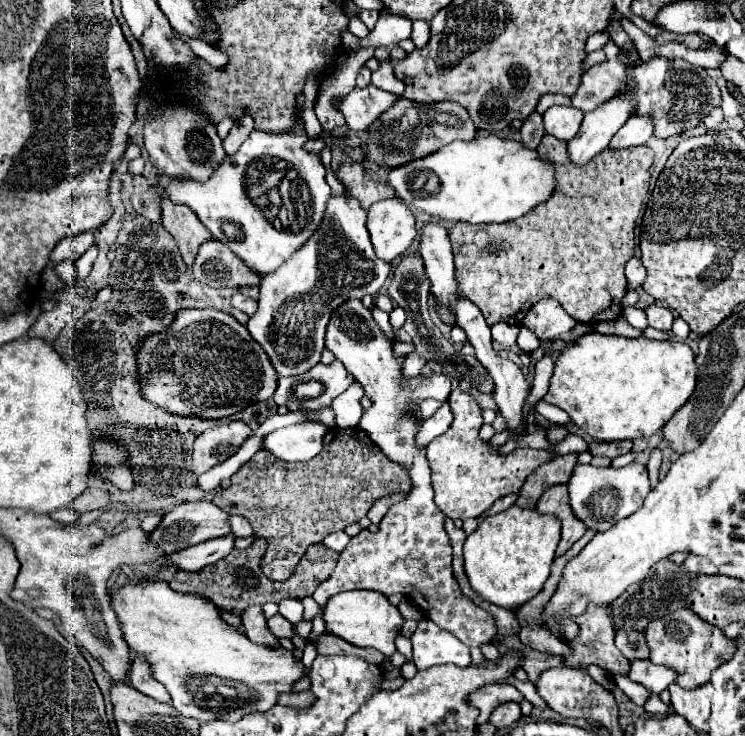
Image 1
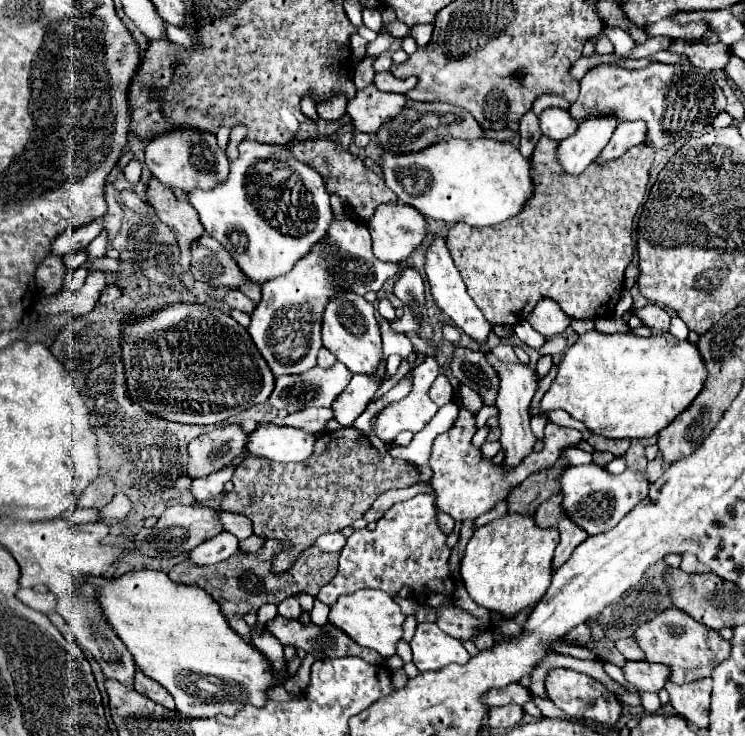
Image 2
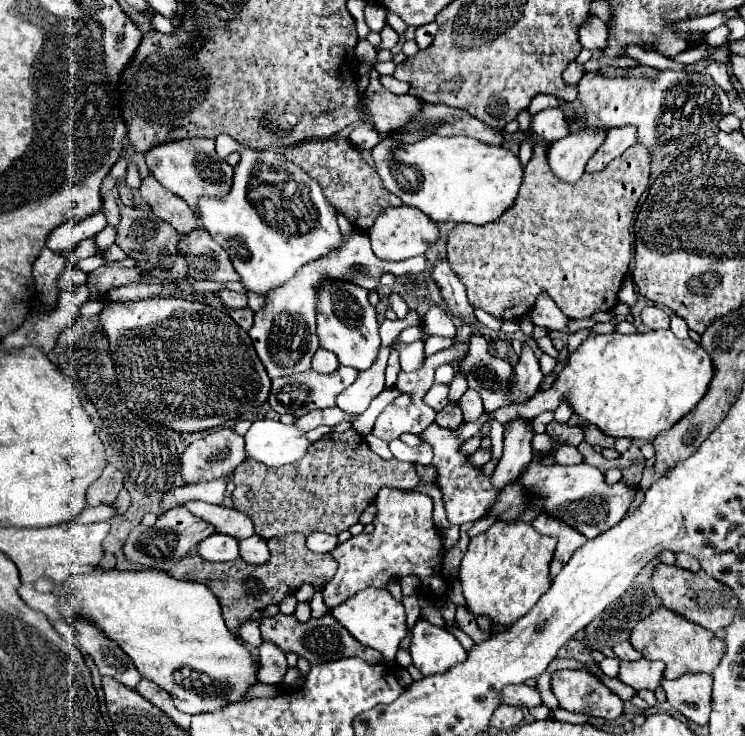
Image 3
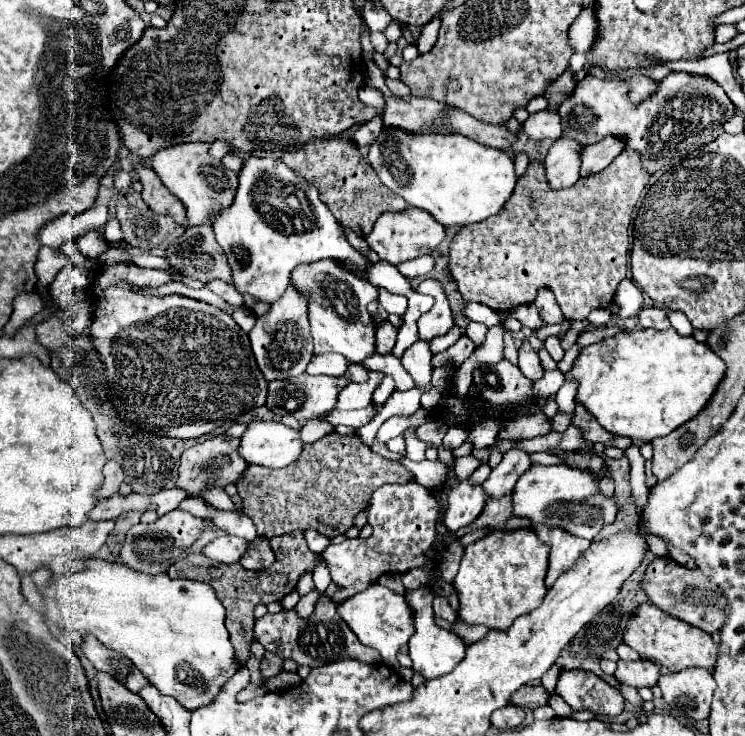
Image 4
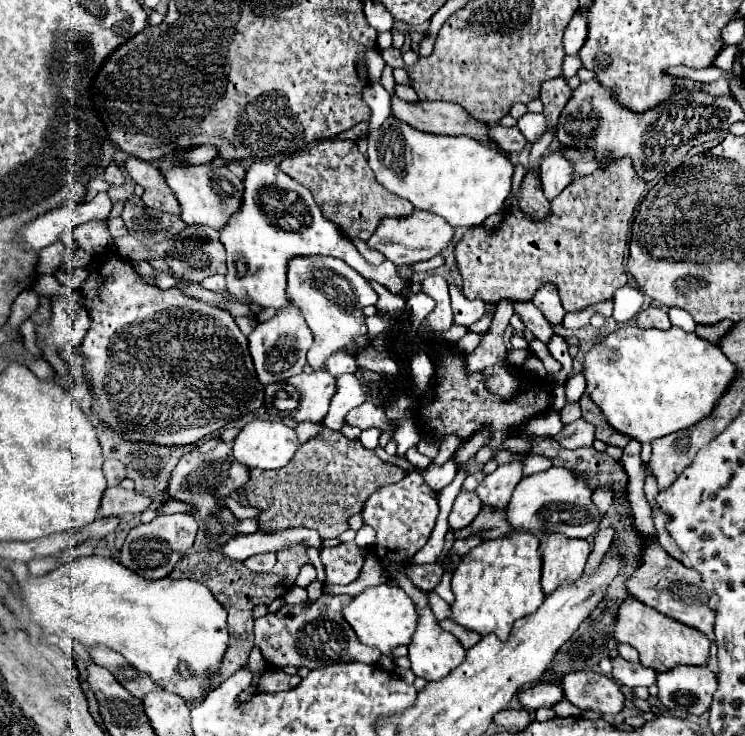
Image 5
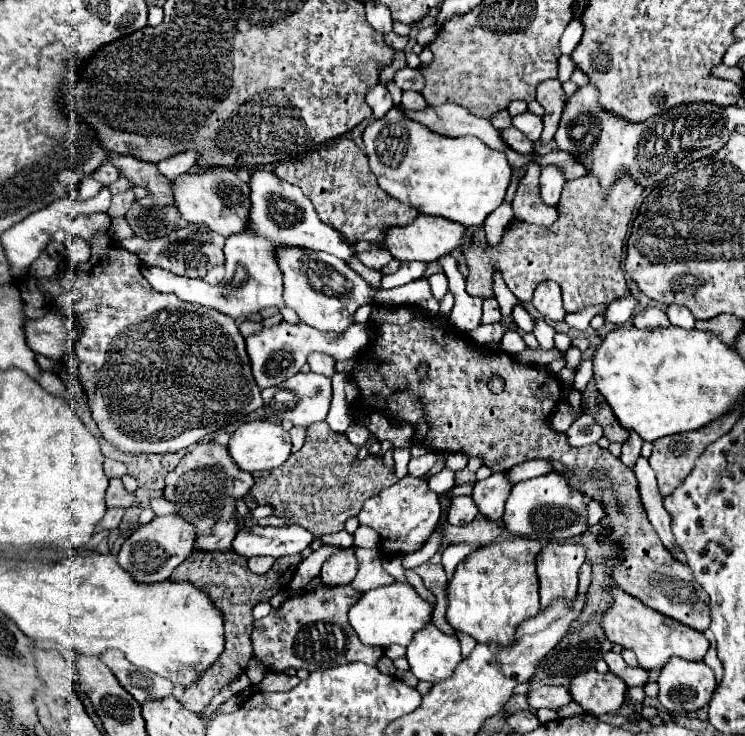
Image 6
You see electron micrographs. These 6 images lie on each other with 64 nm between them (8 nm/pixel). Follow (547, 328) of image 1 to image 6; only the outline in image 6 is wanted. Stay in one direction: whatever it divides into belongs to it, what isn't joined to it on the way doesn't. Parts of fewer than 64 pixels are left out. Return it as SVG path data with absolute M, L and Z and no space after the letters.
M556 282L538 284L538 288L534 290L532 304L544 318L564 320L564 316L566 316L564 308L562 308L562 292Z

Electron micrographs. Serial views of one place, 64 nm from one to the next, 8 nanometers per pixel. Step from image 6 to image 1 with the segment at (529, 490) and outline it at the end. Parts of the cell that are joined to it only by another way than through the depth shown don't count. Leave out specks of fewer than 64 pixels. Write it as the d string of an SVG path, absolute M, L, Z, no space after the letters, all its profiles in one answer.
M628 464L620 470L614 468L594 468L594 466L576 466L570 480L568 480L568 496L572 512L578 520L586 524L586 528L592 528L596 532L606 532L612 528L618 520L630 516L640 508L644 498L650 492L648 482L648 470L642 464Z

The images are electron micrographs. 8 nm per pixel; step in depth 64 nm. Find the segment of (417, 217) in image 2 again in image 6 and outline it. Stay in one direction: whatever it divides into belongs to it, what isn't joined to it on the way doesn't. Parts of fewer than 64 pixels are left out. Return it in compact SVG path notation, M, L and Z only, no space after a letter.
M420 214L416 222L406 228L390 228L388 230L388 250L392 252L394 258L408 262L408 260L424 260L424 262L434 262L444 254L450 254L454 248L462 246L464 236L468 228L464 224L452 222L448 218L436 218L436 216L426 216Z

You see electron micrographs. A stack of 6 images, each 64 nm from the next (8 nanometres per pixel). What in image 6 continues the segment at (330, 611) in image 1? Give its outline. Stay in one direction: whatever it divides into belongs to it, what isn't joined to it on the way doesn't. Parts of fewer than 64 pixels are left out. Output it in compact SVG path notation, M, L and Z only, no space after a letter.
M394 582L382 588L374 588L362 594L362 598L350 608L350 624L356 630L358 638L368 646L380 646L388 648L390 644L408 646L412 636L420 630L424 630L432 622L434 606L426 602L414 586L408 582Z

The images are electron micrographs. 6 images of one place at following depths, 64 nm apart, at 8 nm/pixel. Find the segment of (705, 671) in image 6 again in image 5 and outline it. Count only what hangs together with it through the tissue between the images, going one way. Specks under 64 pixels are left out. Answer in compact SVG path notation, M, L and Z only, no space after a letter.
M678 664L672 670L660 672L656 684L660 688L658 700L668 710L682 710L682 712L690 712L690 714L704 714L710 708L712 694L716 692L716 676L706 666L684 666L684 664Z

